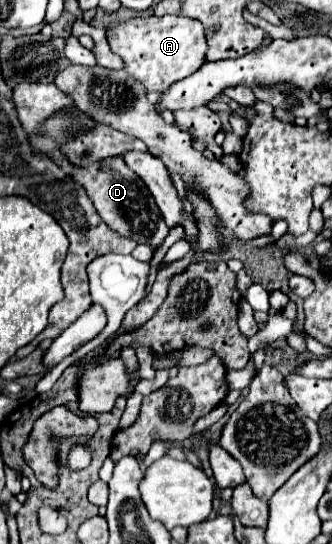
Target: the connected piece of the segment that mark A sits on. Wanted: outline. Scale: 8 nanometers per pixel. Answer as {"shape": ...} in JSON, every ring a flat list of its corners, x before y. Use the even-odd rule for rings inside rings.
{"shape":[[157,17,131,19,125,23,113,23,109,31,111,51,125,61,125,71,135,75,149,91,165,91,175,81,181,81,195,73,205,63,207,41,203,35,203,25,187,17]]}

